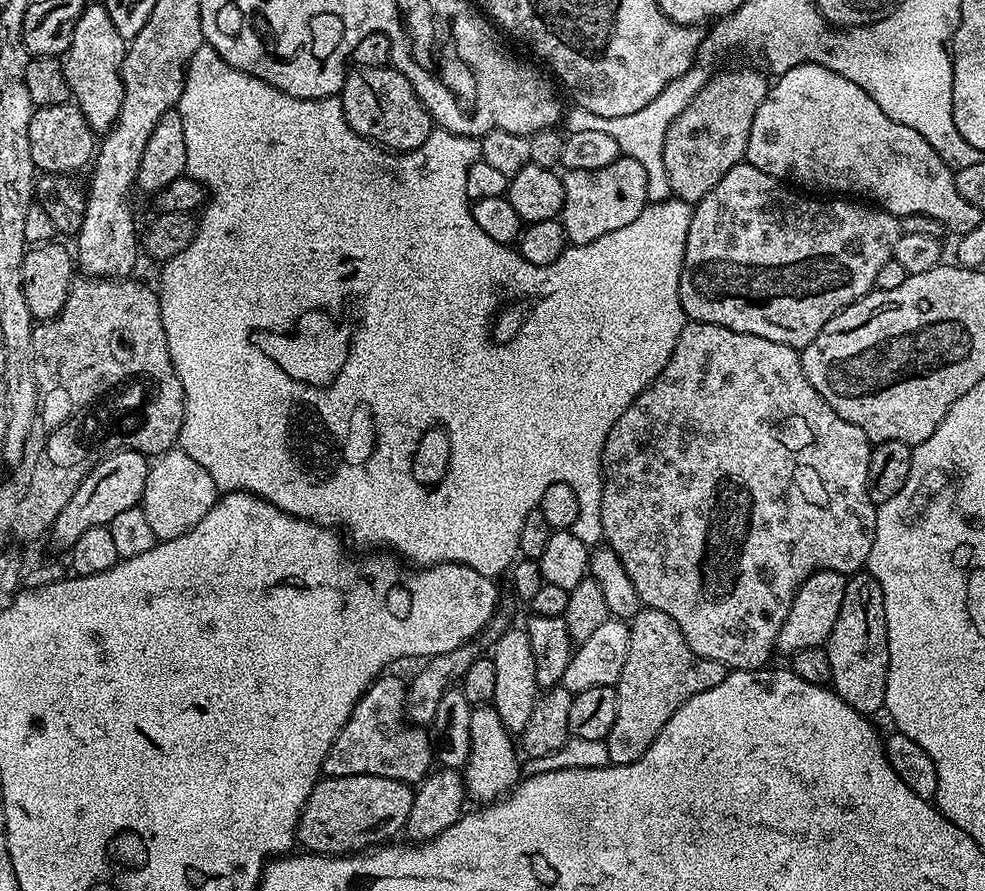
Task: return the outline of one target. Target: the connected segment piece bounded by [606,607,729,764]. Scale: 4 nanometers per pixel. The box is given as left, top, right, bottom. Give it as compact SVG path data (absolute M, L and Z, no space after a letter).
M641 607L632 617L628 633L630 650L626 650L626 666L622 666L618 685L618 718L614 718L606 741L610 764L629 764L642 758L678 706L694 698L694 694L718 686L729 674L722 662L694 654L674 618L662 614L662 610Z

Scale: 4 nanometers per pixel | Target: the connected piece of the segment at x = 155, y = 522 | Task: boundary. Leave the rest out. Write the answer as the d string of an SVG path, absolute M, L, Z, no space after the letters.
M180 447L171 448L151 461L142 507L157 541L173 540L186 534L216 505L218 489L214 478L190 458Z

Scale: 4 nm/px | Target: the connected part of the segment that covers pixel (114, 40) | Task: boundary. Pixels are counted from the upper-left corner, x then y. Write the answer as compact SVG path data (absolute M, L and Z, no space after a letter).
M89 3L74 26L74 38L62 63L66 82L72 91L72 100L82 110L93 133L110 131L116 124L118 110L122 110L124 87L120 67L125 51L126 41L122 34L118 34L118 30L114 30L114 22L110 22L110 14L106 14L103 3Z

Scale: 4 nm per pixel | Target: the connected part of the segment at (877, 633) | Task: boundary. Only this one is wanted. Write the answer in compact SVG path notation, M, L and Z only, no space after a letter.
M861 570L855 574L849 575L846 579L846 594L842 594L842 610L838 610L838 622L834 622L834 630L830 630L830 634L828 635L828 643L826 645L828 649L828 657L830 658L830 674L832 675L830 681L830 687L833 692L837 692L839 696L842 698L842 702L846 702L846 706L854 706L854 710L858 710L863 716L872 718L875 717L875 712L878 713L884 707L884 699L886 698L886 678L888 677L888 631L886 630L886 606L884 605L884 599L882 598L882 586L878 586L878 582L873 578L872 575L868 573L867 570Z

